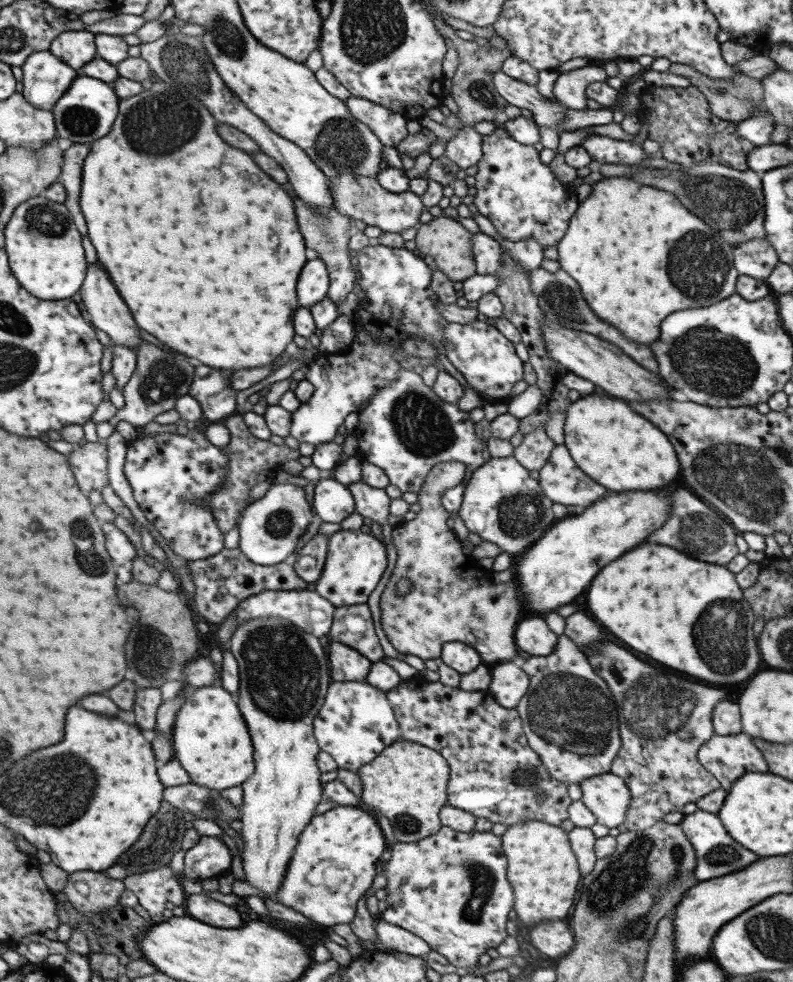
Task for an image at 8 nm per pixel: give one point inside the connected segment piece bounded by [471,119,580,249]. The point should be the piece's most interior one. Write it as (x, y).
(523, 199)

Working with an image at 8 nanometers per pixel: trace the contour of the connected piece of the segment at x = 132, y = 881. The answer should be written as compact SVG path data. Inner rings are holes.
M170 864L142 874L129 874L123 879L123 883L126 889L138 897L153 923L165 920L162 912L166 902L183 906L188 895L182 888L181 877L174 877Z

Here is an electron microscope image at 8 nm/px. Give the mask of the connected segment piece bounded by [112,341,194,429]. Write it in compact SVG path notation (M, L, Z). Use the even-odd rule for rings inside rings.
M143 342L137 352L137 365L130 381L123 388L125 404L113 416L112 422L130 422L137 429L145 427L156 416L175 407L177 398L189 392L190 382L194 378L194 366L186 356L176 352L166 352L153 343Z

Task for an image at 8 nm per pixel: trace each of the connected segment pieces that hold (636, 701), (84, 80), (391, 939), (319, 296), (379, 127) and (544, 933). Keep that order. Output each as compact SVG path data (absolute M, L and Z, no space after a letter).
M612 642L598 644L592 650L584 650L583 654L588 658L596 674L599 674L609 686L618 707L621 747L616 753L609 771L623 778L631 792L630 806L623 822L629 831L650 828L656 822L662 821L668 812L682 813L682 808L688 802L696 802L720 788L719 780L702 766L697 754L699 748L715 734L714 728L712 728L712 708L722 700L726 700L726 696L728 696L722 688L708 688L708 686L698 688L698 686L690 686L690 684L678 684L676 680L682 680L682 678L674 676L674 672L670 672L668 668L660 666L660 670L658 670Z
M79 75L52 107L57 138L70 140L73 144L90 144L92 140L106 136L118 118L120 99L112 84L88 75Z
M377 919L375 931L379 943L372 946L373 948L380 950L385 950L381 948L390 948L390 950L423 958L431 951L429 944L423 938L412 934L401 926Z
M316 258L313 260L307 260L304 270L300 272L300 278L298 278L298 302L300 306L310 308L315 302L320 302L329 291L329 272L325 262Z
M351 96L345 103L348 112L368 129L372 129L382 145L396 148L404 138L409 137L407 121L400 114L365 98Z
M550 919L542 921L532 932L530 932L530 940L532 945L550 956L550 958L559 958L570 952L574 946L573 932L568 928L568 924L562 919Z

